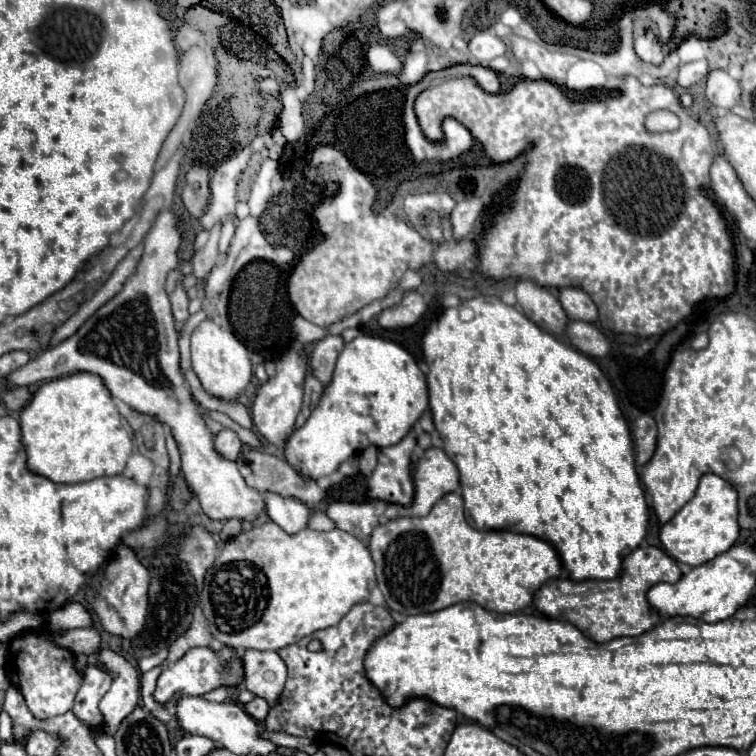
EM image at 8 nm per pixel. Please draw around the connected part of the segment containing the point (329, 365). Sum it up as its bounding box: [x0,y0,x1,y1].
[311,335,345,385]

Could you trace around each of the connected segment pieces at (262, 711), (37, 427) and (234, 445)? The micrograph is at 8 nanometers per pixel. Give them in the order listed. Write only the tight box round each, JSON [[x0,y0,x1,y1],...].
[[245,697,269,721],[19,373,135,483],[215,429,241,461]]

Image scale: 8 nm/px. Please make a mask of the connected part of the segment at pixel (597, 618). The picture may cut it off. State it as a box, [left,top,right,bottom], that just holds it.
[535,547,681,643]

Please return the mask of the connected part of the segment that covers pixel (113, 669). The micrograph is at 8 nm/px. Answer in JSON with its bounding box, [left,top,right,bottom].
[99,649,141,733]

